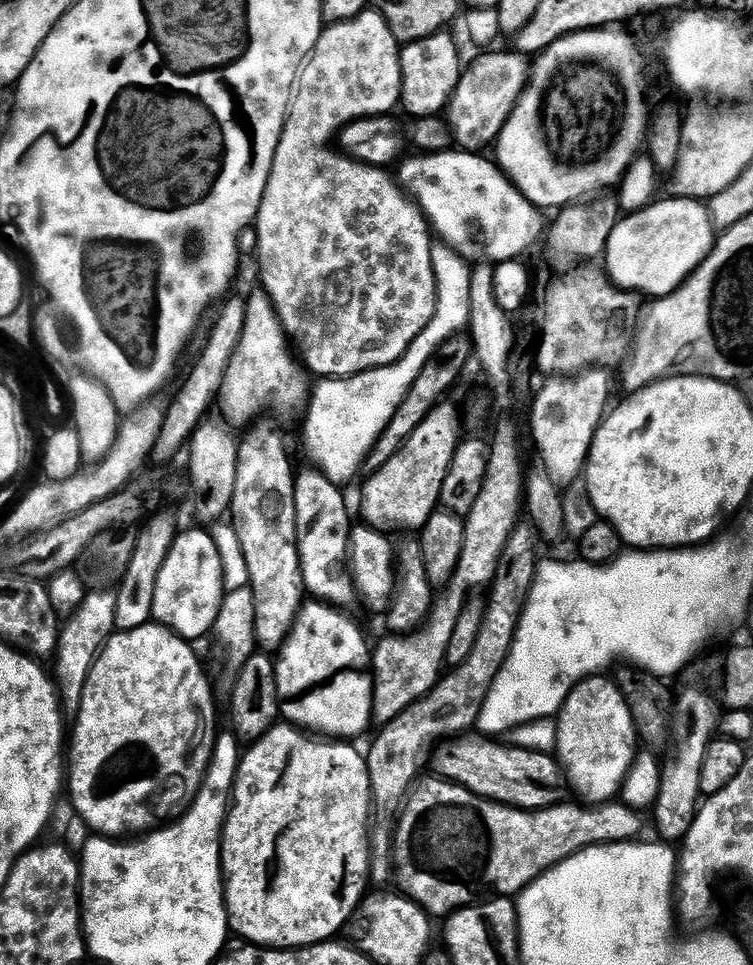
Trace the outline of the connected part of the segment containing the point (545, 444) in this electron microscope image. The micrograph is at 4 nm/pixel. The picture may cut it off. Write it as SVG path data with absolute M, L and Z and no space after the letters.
M585 370L567 378L549 379L532 404L532 440L540 451L541 462L552 468L557 485L568 484L581 475L586 451L609 407L608 376L604 370Z

